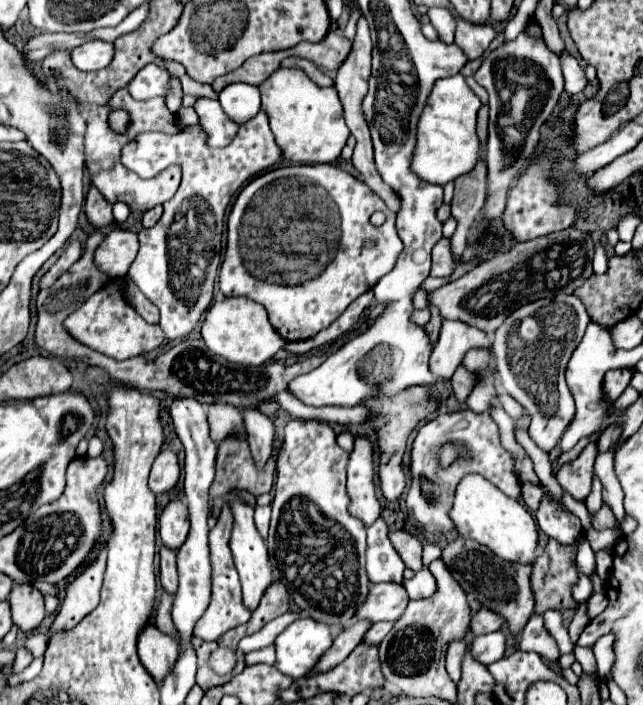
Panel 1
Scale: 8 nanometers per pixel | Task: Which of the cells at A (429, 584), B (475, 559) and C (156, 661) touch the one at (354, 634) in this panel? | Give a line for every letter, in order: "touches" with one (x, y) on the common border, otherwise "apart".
A: apart
B: apart
C: apart

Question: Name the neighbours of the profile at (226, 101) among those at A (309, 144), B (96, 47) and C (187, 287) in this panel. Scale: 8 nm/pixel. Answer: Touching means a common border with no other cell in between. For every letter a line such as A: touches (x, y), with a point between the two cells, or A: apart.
A: touches (260, 97)
B: apart
C: touches (250, 118)

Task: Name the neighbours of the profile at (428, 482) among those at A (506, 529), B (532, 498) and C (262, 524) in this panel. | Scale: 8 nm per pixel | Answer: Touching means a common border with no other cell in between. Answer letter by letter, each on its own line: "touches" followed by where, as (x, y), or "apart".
A: touches (487, 480)
B: touches (520, 490)
C: apart

